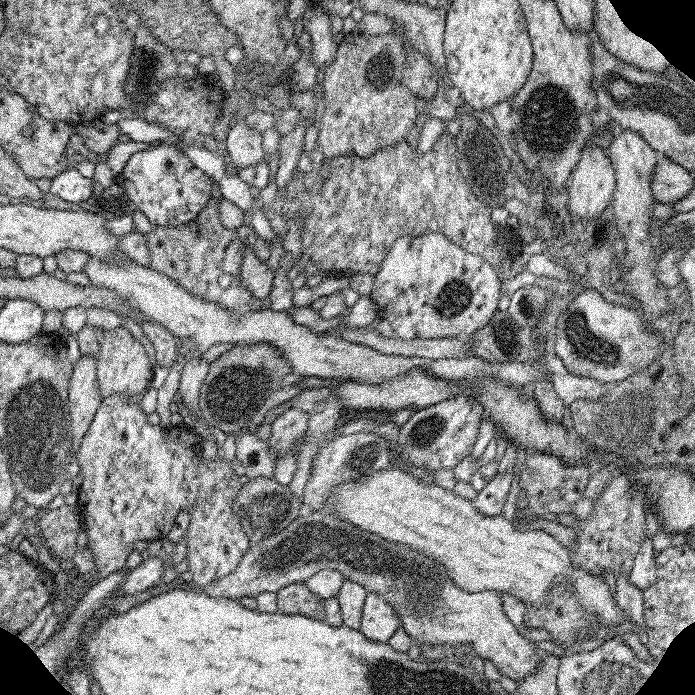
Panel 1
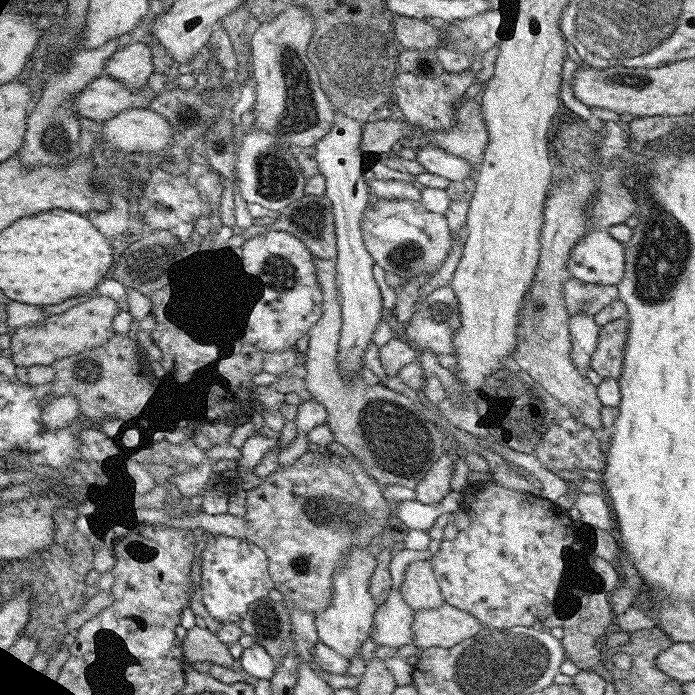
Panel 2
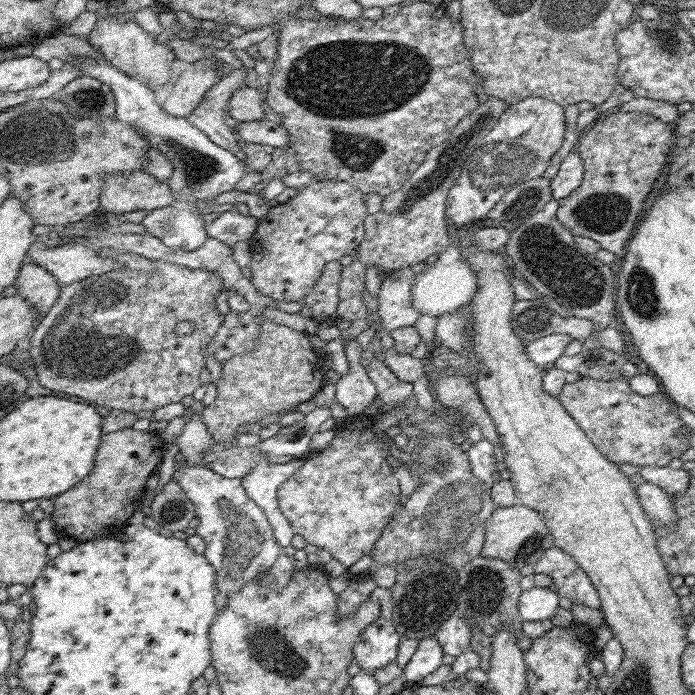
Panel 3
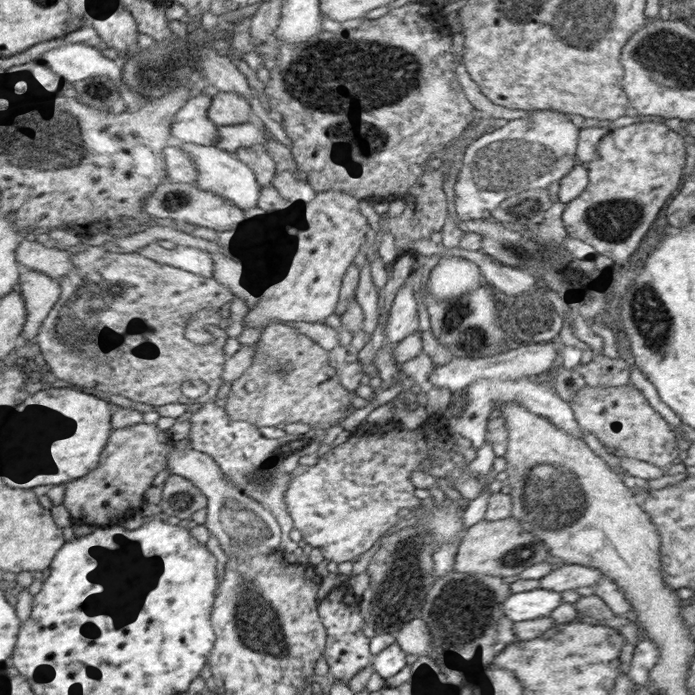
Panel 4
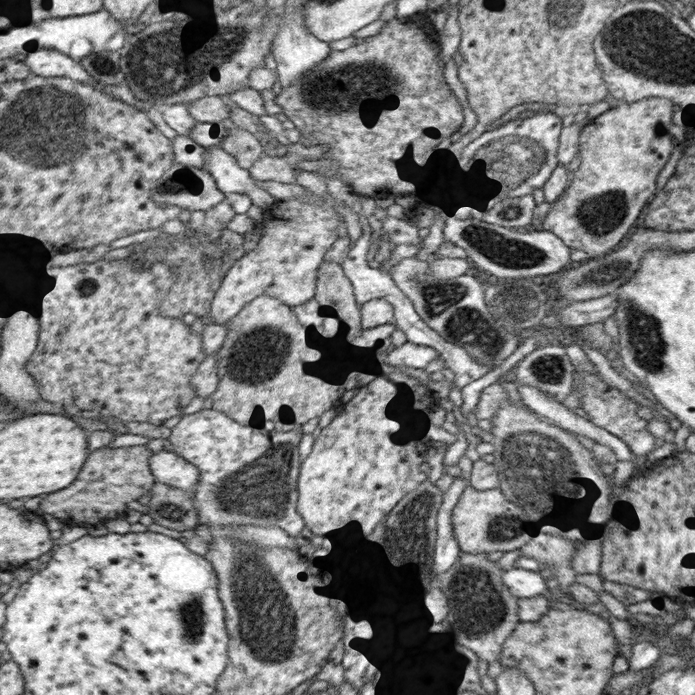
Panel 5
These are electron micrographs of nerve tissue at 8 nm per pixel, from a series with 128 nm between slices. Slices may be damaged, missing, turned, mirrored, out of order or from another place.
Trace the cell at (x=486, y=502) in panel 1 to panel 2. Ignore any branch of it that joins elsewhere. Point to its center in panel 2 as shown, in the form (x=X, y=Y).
(x=437, y=161)

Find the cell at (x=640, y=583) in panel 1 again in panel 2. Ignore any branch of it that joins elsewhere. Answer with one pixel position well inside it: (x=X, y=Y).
(x=404, y=0)

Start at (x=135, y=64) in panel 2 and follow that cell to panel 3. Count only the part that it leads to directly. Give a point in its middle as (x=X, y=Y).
(x=37, y=284)

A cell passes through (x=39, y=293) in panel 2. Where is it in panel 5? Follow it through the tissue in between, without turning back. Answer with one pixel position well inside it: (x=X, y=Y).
(x=34, y=457)

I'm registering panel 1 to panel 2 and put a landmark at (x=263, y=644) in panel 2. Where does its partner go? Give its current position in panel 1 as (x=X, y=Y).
(x=89, y=198)

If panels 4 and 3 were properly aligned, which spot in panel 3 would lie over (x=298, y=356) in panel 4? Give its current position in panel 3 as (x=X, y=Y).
(x=281, y=340)

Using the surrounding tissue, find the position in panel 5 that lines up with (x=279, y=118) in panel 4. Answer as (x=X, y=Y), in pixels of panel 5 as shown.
(x=270, y=121)

